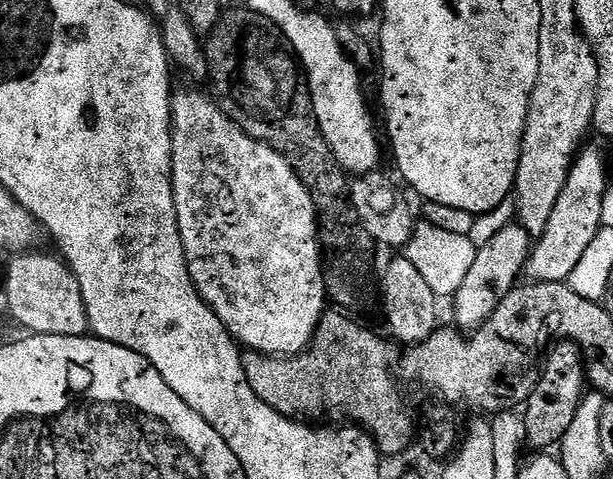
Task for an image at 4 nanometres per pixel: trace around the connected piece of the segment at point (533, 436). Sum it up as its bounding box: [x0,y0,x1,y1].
[522,340,586,452]

